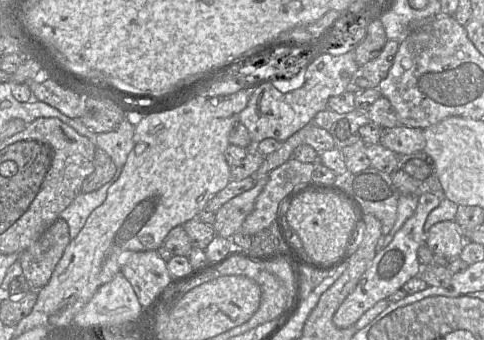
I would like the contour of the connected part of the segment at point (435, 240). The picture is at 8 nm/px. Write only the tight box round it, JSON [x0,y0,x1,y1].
[425,220,465,258]

